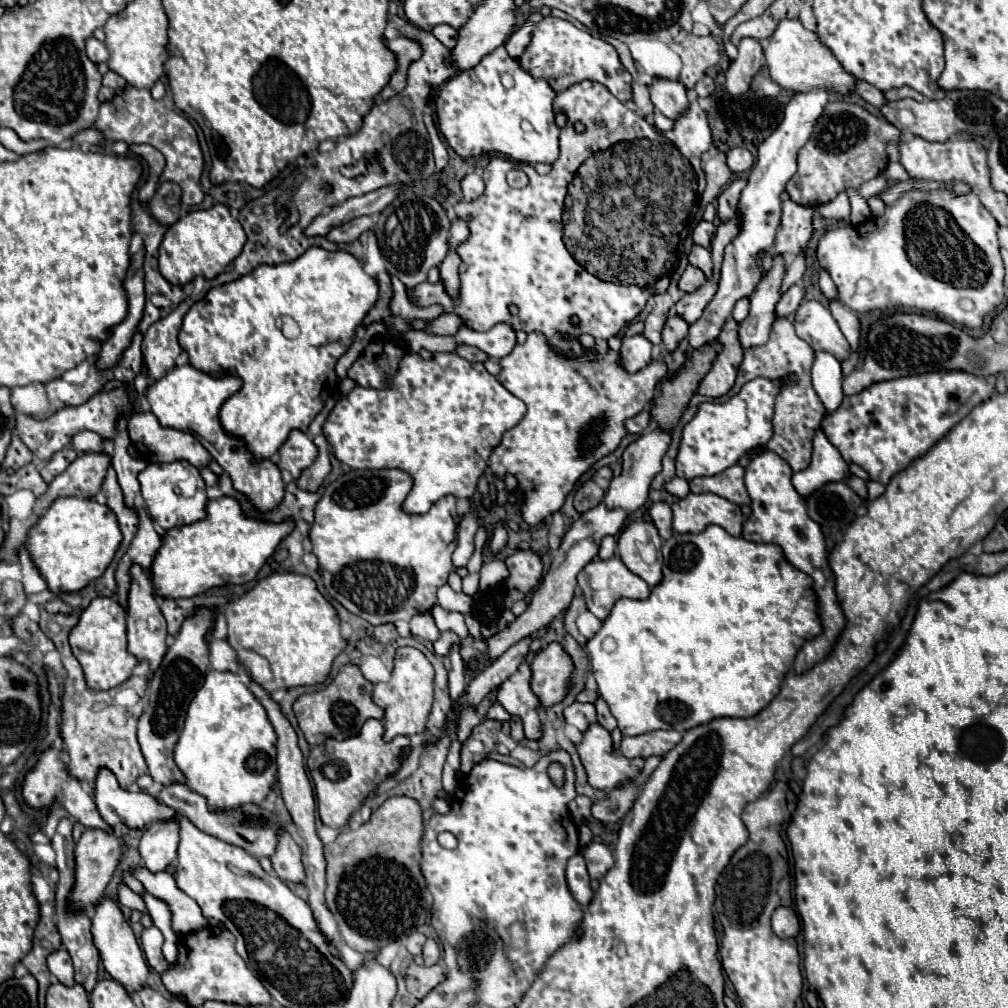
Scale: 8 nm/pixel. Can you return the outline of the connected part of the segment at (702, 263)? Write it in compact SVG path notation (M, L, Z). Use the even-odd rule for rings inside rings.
M694 246L690 256L688 256L688 262L696 268L700 268L704 272L706 278L712 276L712 258L710 258L710 250L708 248L702 248L702 246Z

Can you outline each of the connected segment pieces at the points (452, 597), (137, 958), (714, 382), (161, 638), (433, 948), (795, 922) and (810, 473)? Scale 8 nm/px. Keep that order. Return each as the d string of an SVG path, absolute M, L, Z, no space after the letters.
M444 584L437 592L437 603L448 611L459 611L462 614L470 614L474 608L474 600L462 592L454 592L448 584Z
M102 898L96 906L94 906L94 914L92 914L92 936L94 936L94 946L100 952L102 964L106 968L106 972L118 980L128 994L138 992L148 978L148 966L144 960L144 954L136 942L136 936L128 924L128 920L124 918L120 906L112 900L112 898Z
M734 318L726 320L716 342L722 344L722 352L716 356L712 370L704 376L698 388L698 394L710 396L710 398L720 398L734 386L738 366L744 356L744 350L738 340L738 322Z
M132 566L132 588L128 596L128 650L138 658L138 660L150 660L152 670L156 670L166 654L166 642L168 642L168 632L166 632L166 620L154 600L154 586L150 576L140 568Z
M428 938L426 940L426 944L424 944L424 962L426 962L426 966L434 966L434 964L438 964L438 960L440 960L440 950L438 950L438 944L436 944L436 940L432 940L432 938Z
M776 908L772 914L772 930L780 938L790 938L800 932L800 920L792 908Z
M818 430L814 436L814 454L812 454L810 468L796 472L792 476L792 484L796 492L806 500L810 492L816 492L822 484L828 484L834 480L846 482L848 478L850 478L848 464L842 460L840 452L828 442L824 432Z

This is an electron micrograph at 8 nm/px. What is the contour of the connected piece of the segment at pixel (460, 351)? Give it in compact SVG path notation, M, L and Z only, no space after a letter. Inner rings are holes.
M460 346L460 348L456 348L456 354L470 362L486 362L490 358L486 352L482 352L480 348L474 348L474 346L466 346L466 348Z

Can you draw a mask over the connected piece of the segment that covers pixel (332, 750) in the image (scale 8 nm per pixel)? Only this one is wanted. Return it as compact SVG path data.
M368 720L362 726L362 732L358 736L346 738L346 740L334 740L328 738L324 744L316 746L306 764L310 770L310 776L314 780L314 790L318 798L318 814L322 824L330 828L344 828L352 814L364 804L364 800L386 782L392 772L400 770L402 756L408 756L412 752L410 738L408 736L396 736L392 742L380 740L384 734L384 726L380 720Z

